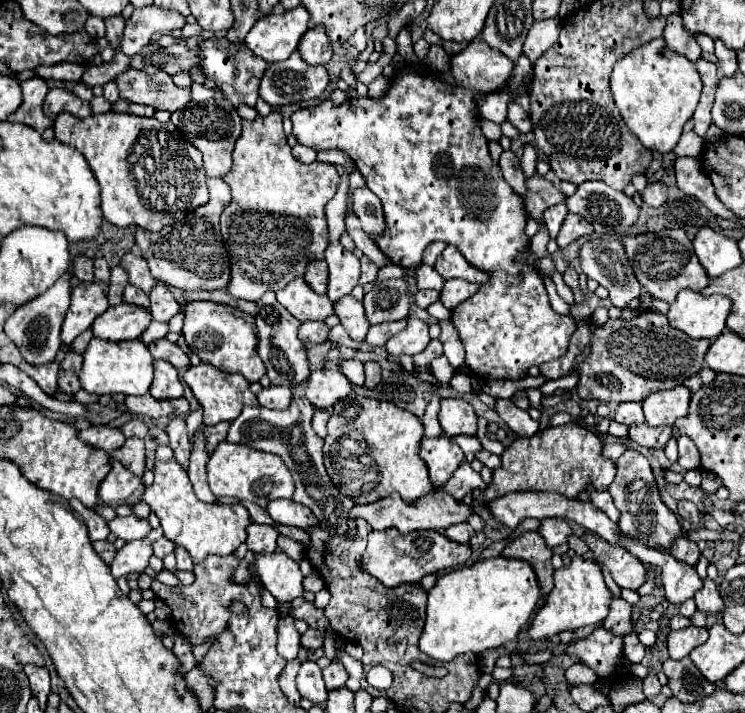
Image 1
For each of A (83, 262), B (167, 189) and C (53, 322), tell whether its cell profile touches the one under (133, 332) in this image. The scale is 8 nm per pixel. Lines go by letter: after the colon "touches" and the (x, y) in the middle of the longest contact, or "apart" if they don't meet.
A: apart
B: apart
C: apart

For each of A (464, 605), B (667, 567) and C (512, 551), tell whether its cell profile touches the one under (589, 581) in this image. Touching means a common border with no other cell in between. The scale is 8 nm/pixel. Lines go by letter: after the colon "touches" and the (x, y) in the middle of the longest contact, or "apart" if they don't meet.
A: touches (531, 616)
B: apart
C: touches (552, 585)

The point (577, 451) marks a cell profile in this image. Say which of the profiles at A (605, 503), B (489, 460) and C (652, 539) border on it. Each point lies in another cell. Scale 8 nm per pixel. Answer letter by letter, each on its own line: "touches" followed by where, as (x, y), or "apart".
A: touches (595, 488)
B: touches (500, 463)
C: touches (614, 477)

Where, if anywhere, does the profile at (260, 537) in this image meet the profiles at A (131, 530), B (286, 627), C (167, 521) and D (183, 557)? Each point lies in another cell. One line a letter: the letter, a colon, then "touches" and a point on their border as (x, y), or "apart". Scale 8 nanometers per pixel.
A: apart
B: apart
C: touches (246, 532)
D: apart

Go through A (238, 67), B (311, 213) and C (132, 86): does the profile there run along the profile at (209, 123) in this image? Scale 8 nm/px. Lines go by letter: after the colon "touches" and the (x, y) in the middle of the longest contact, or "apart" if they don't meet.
A: touches (229, 101)
B: touches (233, 148)
C: touches (181, 108)

